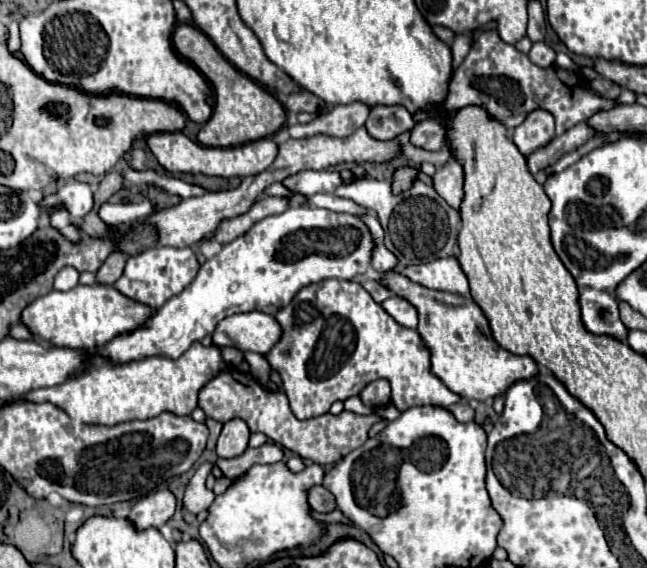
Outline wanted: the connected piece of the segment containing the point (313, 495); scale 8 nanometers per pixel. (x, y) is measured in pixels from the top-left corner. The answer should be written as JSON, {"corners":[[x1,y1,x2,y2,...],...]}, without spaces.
{"corners":[[312,486,308,490,308,502,310,506,320,512,320,514,326,514,326,512,332,512,336,508,336,502,334,502,334,496,324,488,324,486]]}

